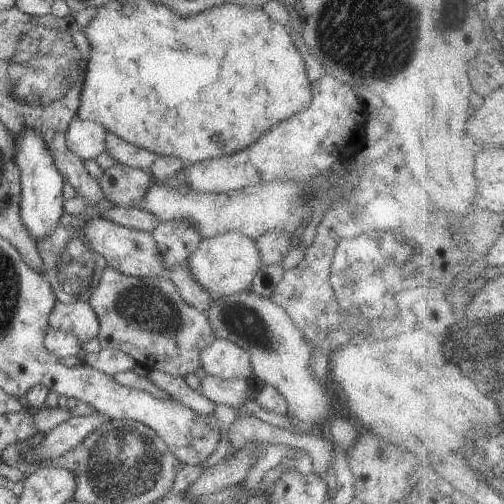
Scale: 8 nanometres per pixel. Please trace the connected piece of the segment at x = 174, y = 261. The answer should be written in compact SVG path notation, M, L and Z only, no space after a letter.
M167 221L158 224L151 232L154 238L164 274L184 262L197 249L202 239L197 231L183 221Z

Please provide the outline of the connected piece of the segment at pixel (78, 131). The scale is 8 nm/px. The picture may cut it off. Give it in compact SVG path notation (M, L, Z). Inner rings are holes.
M74 116L65 133L65 146L80 159L93 160L104 149L107 131L95 121Z

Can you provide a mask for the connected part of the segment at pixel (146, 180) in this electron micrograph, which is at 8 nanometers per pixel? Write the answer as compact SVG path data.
M115 163L103 170L99 186L103 196L116 207L134 207L146 194L152 184L148 172L132 169Z

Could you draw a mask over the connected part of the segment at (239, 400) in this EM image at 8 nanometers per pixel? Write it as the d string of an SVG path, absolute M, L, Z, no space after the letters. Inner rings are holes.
M207 375L202 379L198 391L213 401L215 404L224 404L227 407L238 408L251 396L253 387L251 379L235 377L232 379L220 379L213 375Z

